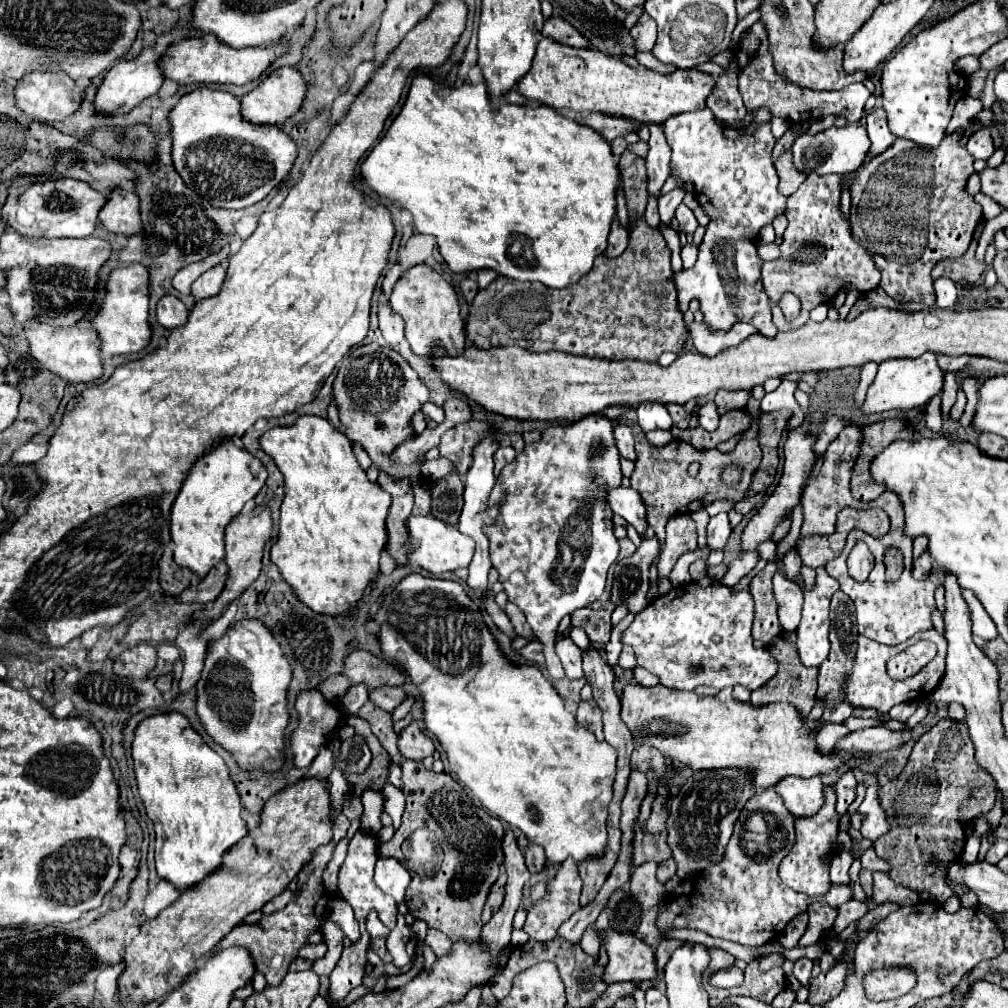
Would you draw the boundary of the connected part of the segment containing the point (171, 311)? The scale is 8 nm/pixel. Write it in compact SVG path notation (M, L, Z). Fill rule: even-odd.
M163 296L157 304L157 320L167 330L183 326L187 322L187 316L189 316L189 310L177 296Z

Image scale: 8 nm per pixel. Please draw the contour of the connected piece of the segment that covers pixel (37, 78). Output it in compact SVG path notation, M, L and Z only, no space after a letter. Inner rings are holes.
M33 72L23 76L15 88L17 108L41 122L55 122L71 116L83 102L85 88L79 88L65 72Z

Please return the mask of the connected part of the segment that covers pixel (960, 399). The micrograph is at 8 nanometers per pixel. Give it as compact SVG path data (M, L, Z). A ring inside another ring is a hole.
M960 386L957 392L956 402L949 412L949 419L952 420L953 422L959 423L960 418L964 412L966 403L967 403L966 395L962 389L962 386Z

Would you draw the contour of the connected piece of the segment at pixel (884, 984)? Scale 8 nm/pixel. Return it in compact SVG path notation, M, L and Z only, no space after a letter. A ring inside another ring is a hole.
M883 968L875 970L873 978L863 980L869 1000L881 1002L907 994L915 986L915 972L911 968Z

